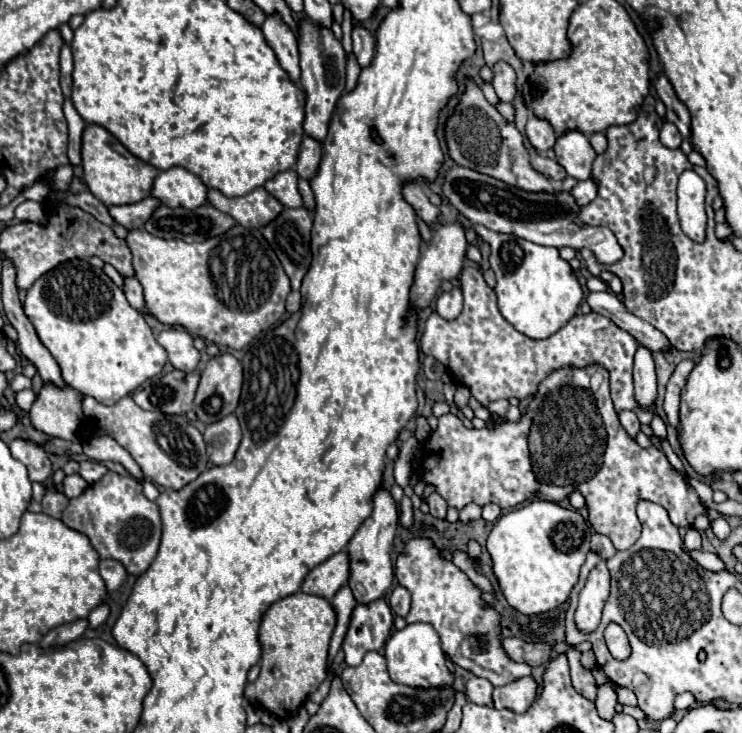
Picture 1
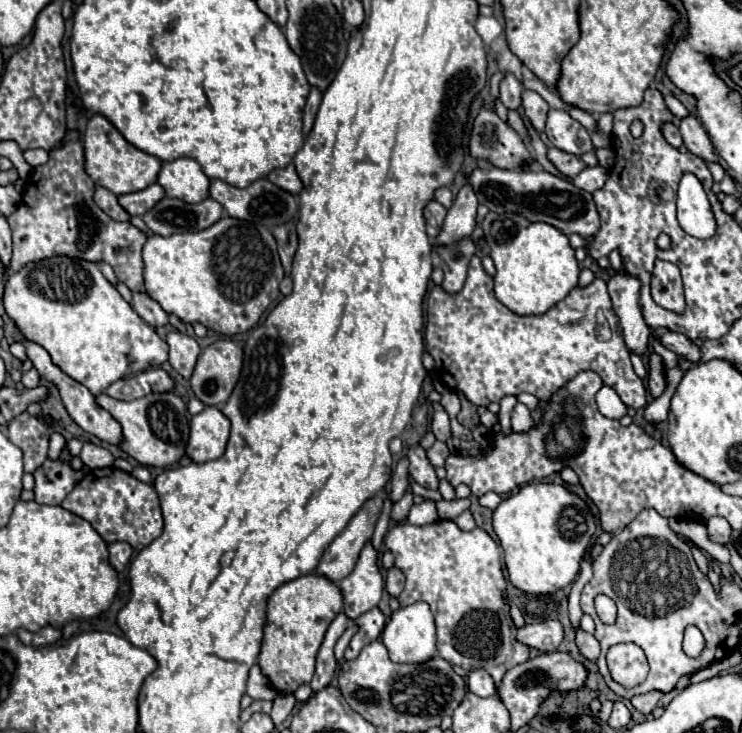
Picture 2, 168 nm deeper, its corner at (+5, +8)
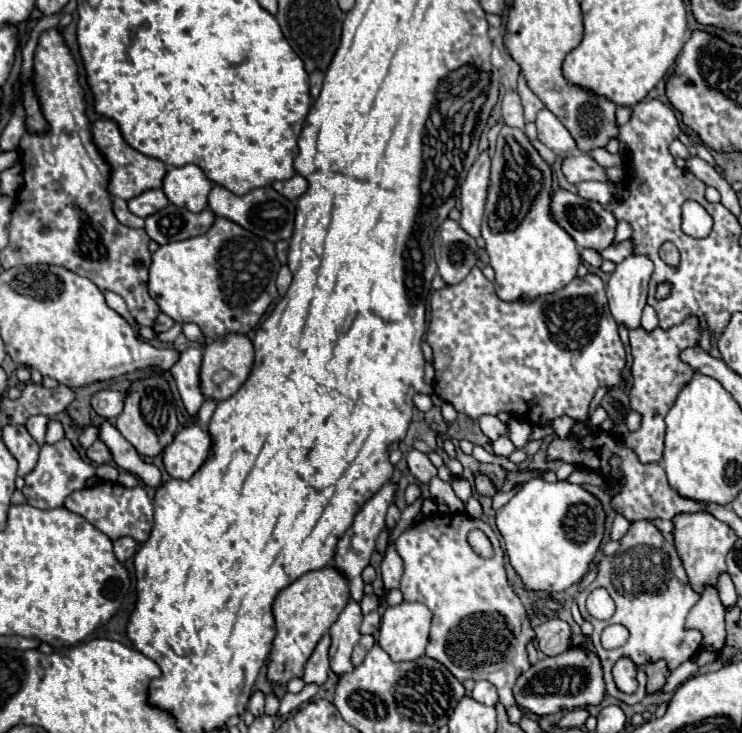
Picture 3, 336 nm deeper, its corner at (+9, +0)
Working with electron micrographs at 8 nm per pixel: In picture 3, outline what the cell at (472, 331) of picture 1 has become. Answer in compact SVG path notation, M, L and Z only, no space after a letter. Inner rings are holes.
M473 267L471 273L457 285L445 285L443 289L435 291L431 297L431 323L427 329L427 343L433 349L433 367L435 367L435 381L433 381L433 391L447 403L451 403L459 413L471 417L471 419L479 419L481 415L499 415L499 413L509 413L511 417L517 417L521 421L527 421L531 425L551 425L553 419L569 415L575 421L587 421L587 409L589 403L593 399L593 393L599 387L611 387L611 385L623 385L621 383L621 369L625 367L625 347L619 339L617 333L617 323L607 307L607 297L605 297L605 285L601 281L601 277L587 273L583 279L575 277L569 285L565 285L563 289L543 295L543 297L535 297L531 301L527 299L517 299L517 301L503 301L497 297L495 287L491 281L485 279L485 275L481 273L479 267Z

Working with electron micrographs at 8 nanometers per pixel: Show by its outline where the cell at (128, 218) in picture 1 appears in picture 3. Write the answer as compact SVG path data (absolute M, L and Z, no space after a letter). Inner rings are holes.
M149 189L149 191L133 197L129 201L129 209L137 217L143 217L145 219L145 217L153 215L155 211L161 211L163 207L167 207L167 203L169 201L167 201L167 197L165 197L165 193L161 189Z

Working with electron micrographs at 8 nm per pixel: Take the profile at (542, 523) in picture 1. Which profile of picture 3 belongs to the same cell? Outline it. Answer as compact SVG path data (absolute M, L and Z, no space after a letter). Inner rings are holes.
M533 477L497 513L497 529L505 539L507 557L525 587L557 593L579 583L589 571L605 533L605 511L601 501L581 485L569 481L547 483Z

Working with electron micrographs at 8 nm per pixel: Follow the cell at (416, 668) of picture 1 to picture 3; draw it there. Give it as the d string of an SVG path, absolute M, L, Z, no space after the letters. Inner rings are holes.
M401 601L399 605L387 607L383 613L381 627L379 627L379 645L395 661L417 659L417 657L425 655L425 645L429 639L429 625L431 625L431 611L423 603Z

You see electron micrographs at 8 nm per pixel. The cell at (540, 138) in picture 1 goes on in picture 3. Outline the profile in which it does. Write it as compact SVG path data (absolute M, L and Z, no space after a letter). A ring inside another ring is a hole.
M519 77L519 85L517 85L517 93L519 93L519 97L521 97L521 101L523 101L523 109L525 109L525 119L527 121L533 121L535 119L535 115L543 109L543 103L541 103L541 99L527 87L527 83L525 83L525 79L523 77Z

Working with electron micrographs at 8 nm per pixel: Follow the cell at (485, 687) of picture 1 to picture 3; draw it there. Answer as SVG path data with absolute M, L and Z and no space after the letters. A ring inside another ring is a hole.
M477 681L473 689L473 699L483 705L495 705L499 701L497 689L489 681Z

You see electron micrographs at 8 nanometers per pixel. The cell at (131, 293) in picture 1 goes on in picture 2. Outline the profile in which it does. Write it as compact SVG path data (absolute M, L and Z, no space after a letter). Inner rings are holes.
M133 291L133 299L131 299L131 305L133 309L153 327L157 325L165 325L169 315L161 309L161 305L157 301L153 301L147 293L143 291Z

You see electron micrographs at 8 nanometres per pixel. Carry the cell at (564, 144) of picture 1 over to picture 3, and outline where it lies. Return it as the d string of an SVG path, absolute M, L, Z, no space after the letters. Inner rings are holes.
M541 109L535 123L539 131L539 141L545 143L555 153L575 149L575 141L571 139L571 133L563 127L563 123L549 109Z

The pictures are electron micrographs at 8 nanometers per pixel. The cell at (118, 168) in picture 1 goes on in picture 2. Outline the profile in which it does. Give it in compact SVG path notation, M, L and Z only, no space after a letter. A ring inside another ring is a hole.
M93 115L87 121L87 129L83 133L83 149L85 149L87 175L95 181L95 185L105 187L115 195L141 191L157 181L161 161L127 143L125 137L103 115Z

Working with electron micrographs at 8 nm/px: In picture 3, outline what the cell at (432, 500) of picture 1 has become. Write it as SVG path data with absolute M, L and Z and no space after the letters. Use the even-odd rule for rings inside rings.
M417 449L407 453L407 465L409 465L411 473L417 477L417 481L421 481L421 483L429 483L429 479L437 475L437 467L429 461L429 455L421 453Z

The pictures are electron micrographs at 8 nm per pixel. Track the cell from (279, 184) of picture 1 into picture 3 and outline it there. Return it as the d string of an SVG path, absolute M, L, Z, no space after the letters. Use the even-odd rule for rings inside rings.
M295 175L291 179L285 179L285 181L275 181L273 187L275 191L279 191L283 197L291 199L291 201L297 201L305 191L307 191L307 181L301 177L301 175Z

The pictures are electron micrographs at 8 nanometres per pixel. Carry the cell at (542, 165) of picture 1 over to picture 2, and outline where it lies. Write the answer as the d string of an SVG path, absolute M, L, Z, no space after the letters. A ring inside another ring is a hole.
M549 147L547 151L547 159L569 179L573 179L585 165L579 157L571 155L571 153L565 153L565 151L559 151L557 147Z

